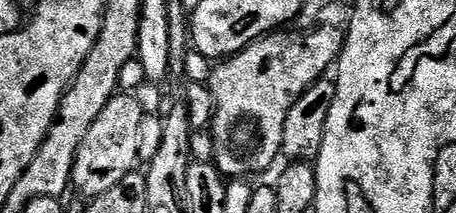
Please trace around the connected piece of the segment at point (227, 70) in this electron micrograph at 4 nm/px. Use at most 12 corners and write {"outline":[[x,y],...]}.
{"outline":[[279,29],[213,68],[216,166],[251,177],[345,30]]}

